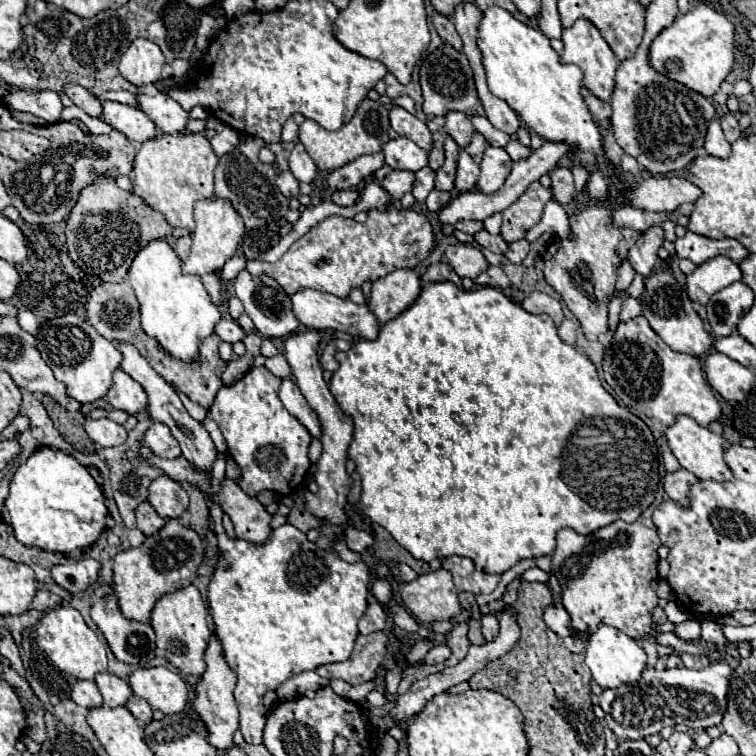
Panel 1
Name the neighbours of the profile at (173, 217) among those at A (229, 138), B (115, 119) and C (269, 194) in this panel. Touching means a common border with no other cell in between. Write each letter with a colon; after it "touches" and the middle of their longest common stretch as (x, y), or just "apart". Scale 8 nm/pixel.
A: touches (213, 148)
B: touches (147, 139)
C: touches (214, 176)

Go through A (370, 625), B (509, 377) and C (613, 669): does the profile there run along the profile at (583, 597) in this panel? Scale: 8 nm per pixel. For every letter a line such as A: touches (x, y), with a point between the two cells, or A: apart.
A: apart
B: touches (592, 531)
C: touches (615, 629)

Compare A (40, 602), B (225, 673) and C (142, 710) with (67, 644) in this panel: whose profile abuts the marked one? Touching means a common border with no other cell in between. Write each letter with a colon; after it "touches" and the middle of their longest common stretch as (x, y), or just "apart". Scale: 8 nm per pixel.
A: touches (52, 608)
B: apart
C: apart

